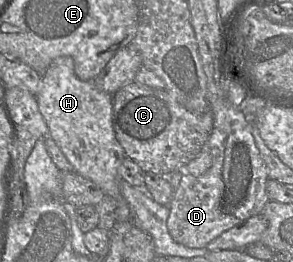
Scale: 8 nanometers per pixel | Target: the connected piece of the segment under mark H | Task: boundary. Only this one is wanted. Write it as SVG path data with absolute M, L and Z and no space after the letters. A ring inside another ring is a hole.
M63 56L55 59L45 74L41 77L39 90L36 94L38 109L43 116L49 136L60 148L73 171L95 183L104 193L118 201L116 223L131 219L131 209L120 193L119 167L126 157L125 152L115 137L112 124L112 94L95 87L93 81L80 80L74 72L74 62L71 57Z

